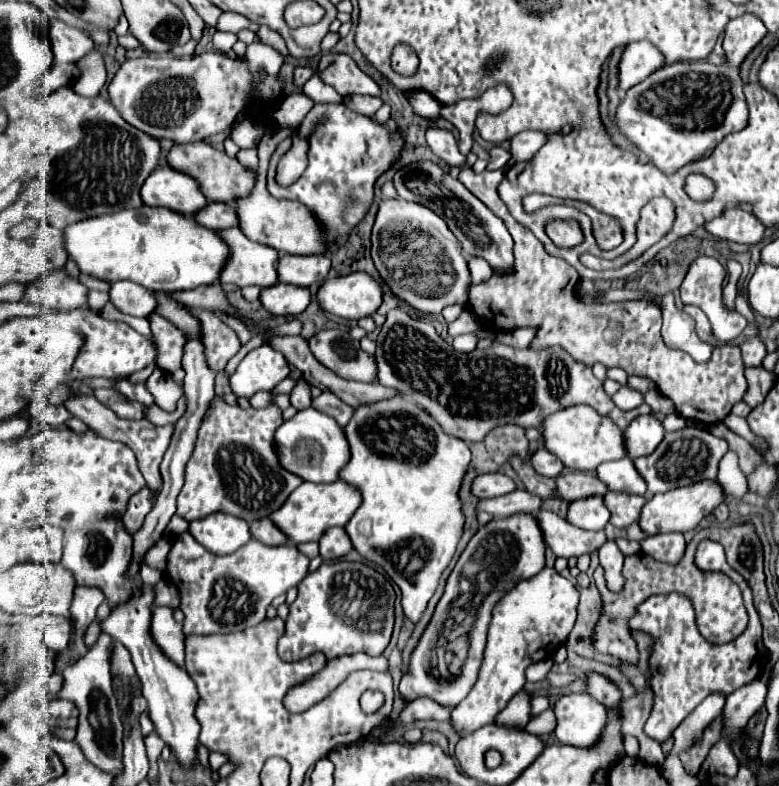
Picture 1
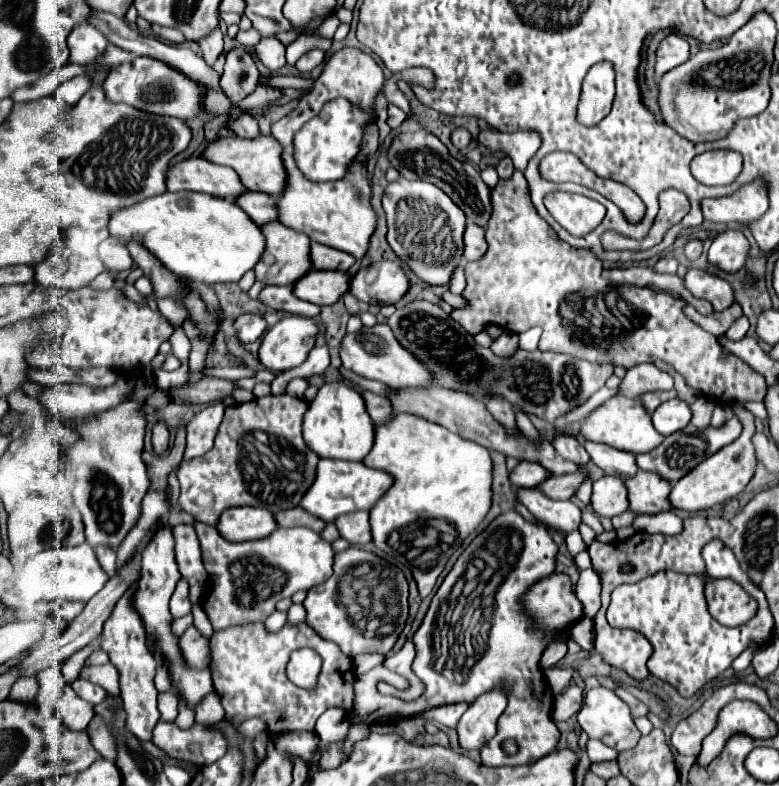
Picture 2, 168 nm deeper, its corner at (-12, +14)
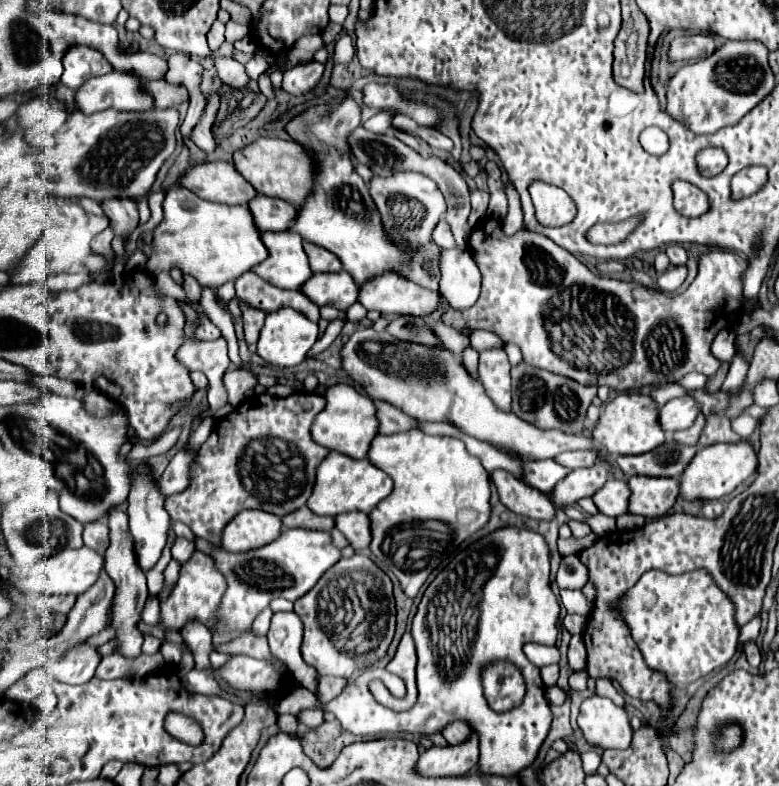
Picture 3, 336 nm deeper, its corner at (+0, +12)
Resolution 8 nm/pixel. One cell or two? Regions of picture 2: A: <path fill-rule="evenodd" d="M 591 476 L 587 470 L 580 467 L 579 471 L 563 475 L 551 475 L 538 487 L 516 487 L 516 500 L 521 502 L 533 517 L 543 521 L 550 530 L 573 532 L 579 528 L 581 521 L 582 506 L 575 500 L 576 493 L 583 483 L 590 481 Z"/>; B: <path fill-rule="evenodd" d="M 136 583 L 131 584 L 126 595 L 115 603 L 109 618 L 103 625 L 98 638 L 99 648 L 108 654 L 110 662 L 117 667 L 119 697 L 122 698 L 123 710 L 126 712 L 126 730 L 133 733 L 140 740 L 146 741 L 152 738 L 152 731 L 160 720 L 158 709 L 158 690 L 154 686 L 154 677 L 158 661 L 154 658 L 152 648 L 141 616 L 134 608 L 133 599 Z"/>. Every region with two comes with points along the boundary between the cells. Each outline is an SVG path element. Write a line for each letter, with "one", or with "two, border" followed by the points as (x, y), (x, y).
A: two, border (537, 487), (553, 499), (574, 500)
B: one

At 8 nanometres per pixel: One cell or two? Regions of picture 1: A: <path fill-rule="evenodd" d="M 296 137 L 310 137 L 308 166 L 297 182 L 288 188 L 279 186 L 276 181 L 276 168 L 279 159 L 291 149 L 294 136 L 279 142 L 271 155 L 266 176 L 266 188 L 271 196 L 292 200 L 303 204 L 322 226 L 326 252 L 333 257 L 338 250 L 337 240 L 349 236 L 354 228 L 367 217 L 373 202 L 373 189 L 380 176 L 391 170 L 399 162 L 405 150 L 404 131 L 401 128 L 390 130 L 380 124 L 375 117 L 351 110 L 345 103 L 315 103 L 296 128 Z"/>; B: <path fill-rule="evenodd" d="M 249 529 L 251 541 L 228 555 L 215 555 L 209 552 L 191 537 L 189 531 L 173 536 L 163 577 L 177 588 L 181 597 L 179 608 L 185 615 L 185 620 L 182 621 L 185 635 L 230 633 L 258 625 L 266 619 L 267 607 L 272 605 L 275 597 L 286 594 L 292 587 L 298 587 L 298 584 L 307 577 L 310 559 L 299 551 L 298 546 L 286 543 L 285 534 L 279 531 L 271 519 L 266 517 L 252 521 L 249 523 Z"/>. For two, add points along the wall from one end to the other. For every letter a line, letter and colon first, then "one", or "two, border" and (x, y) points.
A: one
B: two, border (252, 539), (269, 545), (285, 543)

